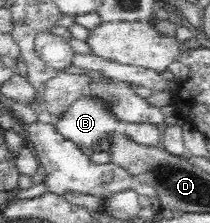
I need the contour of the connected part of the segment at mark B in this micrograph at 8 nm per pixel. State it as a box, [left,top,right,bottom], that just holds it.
[53,97,117,152]

